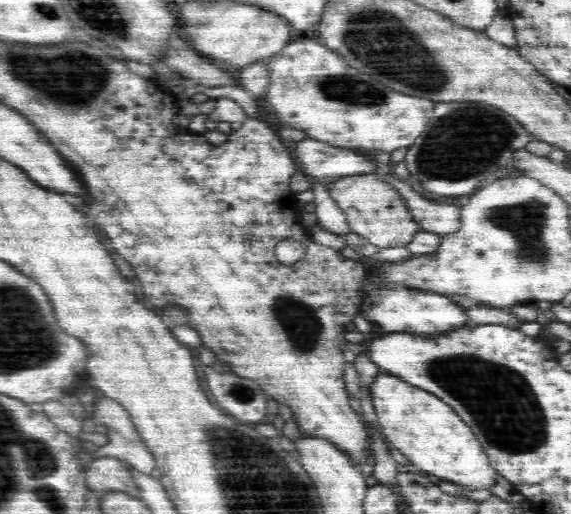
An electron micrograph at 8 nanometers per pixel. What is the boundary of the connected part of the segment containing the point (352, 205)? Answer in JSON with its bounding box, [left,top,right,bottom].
[325,174,423,247]

